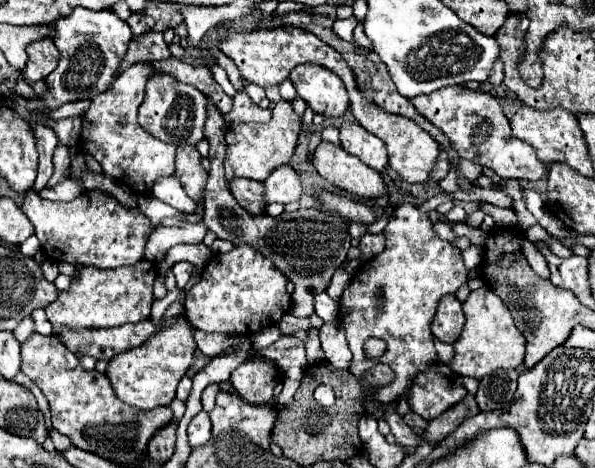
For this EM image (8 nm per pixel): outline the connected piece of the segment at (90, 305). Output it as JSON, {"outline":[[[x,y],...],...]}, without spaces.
{"outline":[[[141,260],[129,268],[117,270],[97,270],[81,268],[73,276],[73,284],[67,292],[45,308],[49,322],[53,324],[53,334],[59,336],[63,328],[111,328],[129,322],[141,322],[149,318],[153,304],[153,282],[157,278],[157,264]]]}

